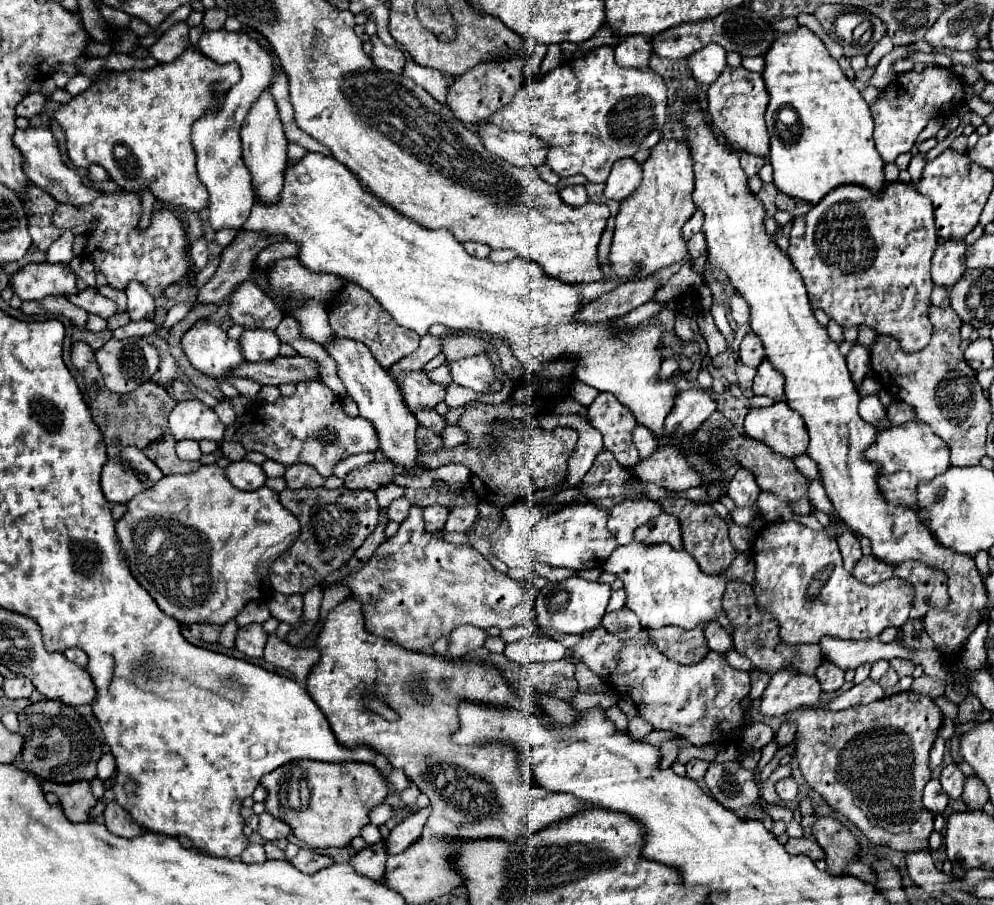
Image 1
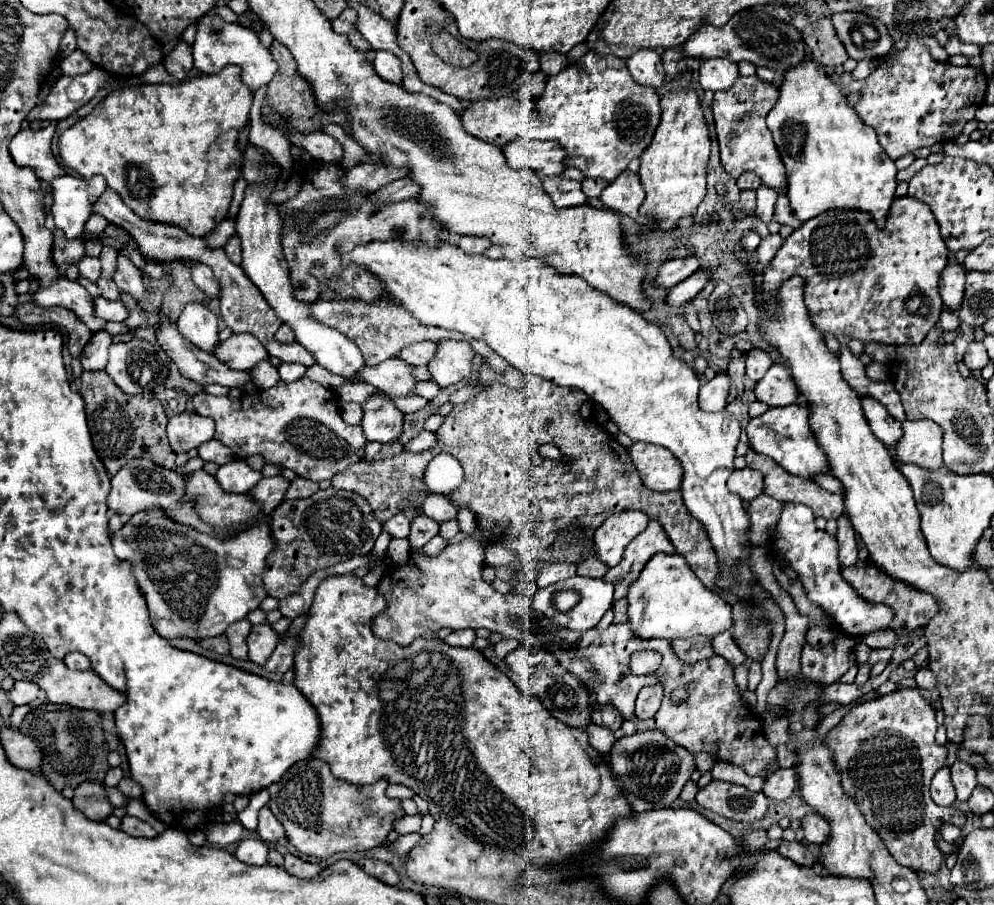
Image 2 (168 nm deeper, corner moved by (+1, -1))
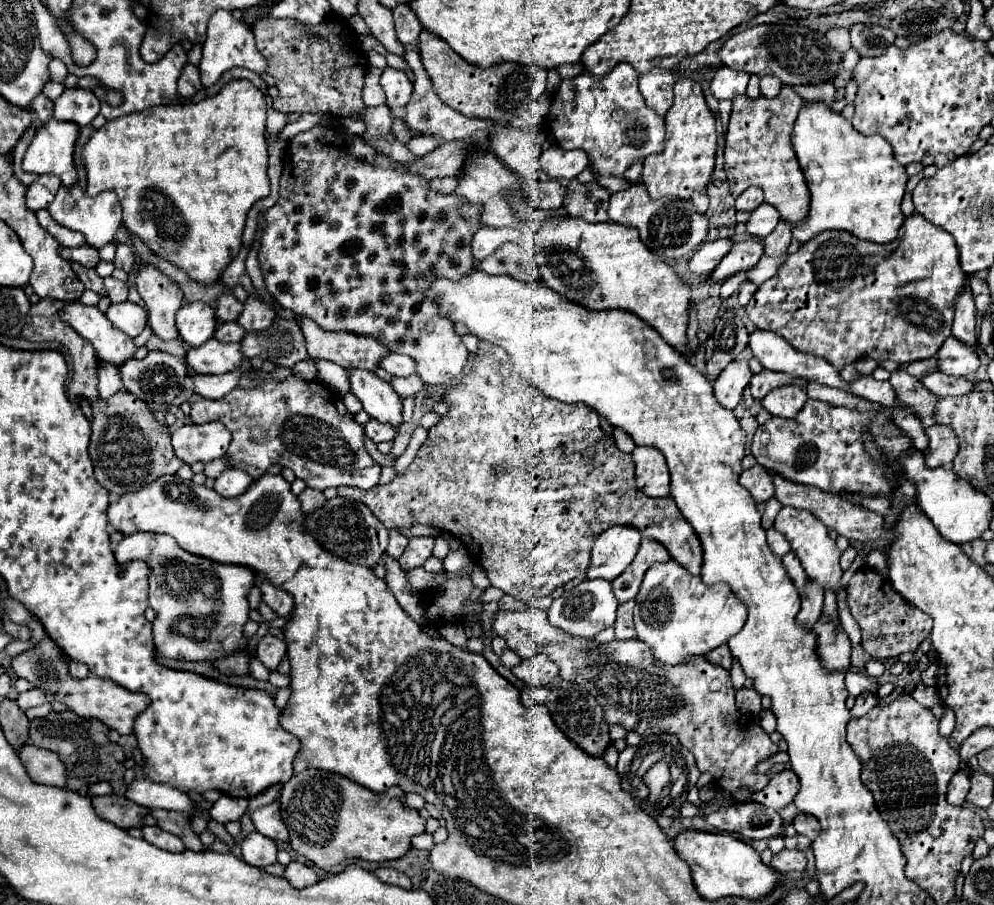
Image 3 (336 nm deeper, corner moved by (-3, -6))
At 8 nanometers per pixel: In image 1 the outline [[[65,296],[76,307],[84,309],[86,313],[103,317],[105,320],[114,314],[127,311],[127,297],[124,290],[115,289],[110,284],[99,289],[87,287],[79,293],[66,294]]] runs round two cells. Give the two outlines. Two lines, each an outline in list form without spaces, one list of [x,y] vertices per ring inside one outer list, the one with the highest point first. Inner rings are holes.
[[[110,284],[104,285],[98,289],[104,297],[112,300],[116,304],[117,313],[127,311],[127,297],[124,294],[124,290],[115,289]]]
[[[87,287],[87,289],[79,291],[79,293],[66,294],[65,296],[76,307],[84,309],[86,313],[103,317],[105,320],[117,314],[116,304],[98,292],[96,287]]]

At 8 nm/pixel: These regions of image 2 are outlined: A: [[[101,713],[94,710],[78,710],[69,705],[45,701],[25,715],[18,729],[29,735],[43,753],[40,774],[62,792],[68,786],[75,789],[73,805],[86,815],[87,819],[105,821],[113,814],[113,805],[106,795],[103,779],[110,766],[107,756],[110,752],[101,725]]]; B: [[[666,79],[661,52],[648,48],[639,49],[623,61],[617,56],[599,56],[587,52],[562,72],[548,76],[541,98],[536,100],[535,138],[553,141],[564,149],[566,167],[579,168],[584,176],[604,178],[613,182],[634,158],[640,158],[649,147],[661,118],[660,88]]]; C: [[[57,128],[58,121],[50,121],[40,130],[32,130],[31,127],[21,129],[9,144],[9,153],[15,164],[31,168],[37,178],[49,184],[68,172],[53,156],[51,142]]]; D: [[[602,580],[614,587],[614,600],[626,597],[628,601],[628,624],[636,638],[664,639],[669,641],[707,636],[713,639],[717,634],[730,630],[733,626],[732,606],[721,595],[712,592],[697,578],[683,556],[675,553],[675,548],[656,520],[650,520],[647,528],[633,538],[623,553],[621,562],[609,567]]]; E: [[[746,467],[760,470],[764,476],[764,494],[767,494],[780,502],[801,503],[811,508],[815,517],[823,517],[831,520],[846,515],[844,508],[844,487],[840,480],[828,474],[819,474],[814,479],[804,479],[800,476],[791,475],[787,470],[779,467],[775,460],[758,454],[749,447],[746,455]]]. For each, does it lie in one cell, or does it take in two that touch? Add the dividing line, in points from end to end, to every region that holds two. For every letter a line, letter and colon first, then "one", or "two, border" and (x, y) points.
A: two, border (101, 783), (83, 781), (76, 789)
B: two, border (626, 61), (626, 68), (630, 76), (637, 83), (654, 87), (658, 91)
C: one
D: two, border (674, 553), (655, 553), (644, 564), (637, 577), (630, 584), (625, 594), (626, 596)
E: two, border (814, 479), (818, 485), (831, 492), (843, 495)

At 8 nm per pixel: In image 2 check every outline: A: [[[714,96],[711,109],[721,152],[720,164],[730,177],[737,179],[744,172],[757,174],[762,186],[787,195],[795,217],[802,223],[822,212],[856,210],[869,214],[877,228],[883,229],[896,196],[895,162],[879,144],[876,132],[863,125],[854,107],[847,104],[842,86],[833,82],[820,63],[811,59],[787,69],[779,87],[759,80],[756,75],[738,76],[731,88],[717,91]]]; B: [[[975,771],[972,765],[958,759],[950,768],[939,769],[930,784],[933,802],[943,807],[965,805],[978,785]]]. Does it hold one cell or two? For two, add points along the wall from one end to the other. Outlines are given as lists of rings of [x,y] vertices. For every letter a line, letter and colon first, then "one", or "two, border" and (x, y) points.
A: two, border (779, 87), (776, 104), (767, 113), (765, 122), (785, 168), (786, 193)
B: two, border (950, 768), (950, 779), (957, 803)

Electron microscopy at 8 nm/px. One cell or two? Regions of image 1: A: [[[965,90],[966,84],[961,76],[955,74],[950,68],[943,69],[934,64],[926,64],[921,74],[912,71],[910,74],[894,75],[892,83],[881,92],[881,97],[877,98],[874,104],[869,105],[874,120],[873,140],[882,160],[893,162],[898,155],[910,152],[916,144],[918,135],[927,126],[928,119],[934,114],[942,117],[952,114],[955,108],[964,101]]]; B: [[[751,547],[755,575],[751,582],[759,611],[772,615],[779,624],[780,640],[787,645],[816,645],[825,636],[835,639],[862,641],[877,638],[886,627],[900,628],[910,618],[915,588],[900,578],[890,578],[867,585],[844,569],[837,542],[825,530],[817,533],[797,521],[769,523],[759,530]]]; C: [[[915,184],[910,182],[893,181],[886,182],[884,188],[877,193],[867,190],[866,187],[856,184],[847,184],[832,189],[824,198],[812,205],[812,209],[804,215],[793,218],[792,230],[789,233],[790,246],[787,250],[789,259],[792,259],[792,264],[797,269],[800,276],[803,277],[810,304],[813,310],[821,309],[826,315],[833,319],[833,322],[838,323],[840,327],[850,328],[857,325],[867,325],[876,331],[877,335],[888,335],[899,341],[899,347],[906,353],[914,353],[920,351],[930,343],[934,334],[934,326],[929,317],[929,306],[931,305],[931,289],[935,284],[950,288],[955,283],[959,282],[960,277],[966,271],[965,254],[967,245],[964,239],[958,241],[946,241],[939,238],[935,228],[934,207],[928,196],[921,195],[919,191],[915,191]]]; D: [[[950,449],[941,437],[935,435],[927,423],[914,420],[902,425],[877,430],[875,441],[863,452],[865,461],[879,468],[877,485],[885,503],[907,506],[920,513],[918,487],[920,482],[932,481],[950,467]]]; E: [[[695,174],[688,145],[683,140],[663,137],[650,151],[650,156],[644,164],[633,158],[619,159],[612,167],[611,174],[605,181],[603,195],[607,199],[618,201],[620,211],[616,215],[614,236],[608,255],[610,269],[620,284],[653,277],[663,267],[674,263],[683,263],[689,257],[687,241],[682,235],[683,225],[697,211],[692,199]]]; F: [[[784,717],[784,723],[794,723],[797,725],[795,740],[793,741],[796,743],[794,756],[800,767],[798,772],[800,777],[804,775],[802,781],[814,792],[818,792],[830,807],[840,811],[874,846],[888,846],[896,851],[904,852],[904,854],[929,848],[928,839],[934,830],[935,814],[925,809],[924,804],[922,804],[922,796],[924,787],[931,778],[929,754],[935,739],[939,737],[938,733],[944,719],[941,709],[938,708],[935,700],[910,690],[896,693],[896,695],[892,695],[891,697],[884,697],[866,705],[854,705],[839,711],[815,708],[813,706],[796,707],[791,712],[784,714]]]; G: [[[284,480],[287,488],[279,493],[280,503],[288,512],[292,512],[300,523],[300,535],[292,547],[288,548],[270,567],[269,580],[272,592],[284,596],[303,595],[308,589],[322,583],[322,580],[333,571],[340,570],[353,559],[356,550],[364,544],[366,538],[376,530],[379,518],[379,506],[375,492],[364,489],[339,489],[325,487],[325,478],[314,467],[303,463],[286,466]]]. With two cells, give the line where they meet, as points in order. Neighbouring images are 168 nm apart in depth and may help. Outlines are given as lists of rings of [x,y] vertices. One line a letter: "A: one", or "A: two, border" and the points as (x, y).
A: one
B: one
C: two, border (939, 238), (930, 260), (930, 276), (934, 283)
D: one
E: two, border (642, 165), (642, 177), (639, 185), (618, 201)
F: one
G: two, border (324, 487), (305, 487), (287, 488)

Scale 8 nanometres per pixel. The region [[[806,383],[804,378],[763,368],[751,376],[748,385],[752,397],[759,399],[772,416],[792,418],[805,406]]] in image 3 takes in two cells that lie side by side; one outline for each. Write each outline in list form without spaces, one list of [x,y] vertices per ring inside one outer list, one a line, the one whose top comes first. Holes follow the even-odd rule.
[[[763,368],[762,371],[751,376],[748,385],[751,388],[750,392],[752,397],[754,397],[755,400],[761,400],[764,395],[769,393],[769,391],[772,391],[772,389],[775,389],[780,385],[794,384],[806,386],[806,383],[808,382],[804,378],[791,376],[785,372],[770,371],[767,368]]]
[[[788,384],[772,389],[760,402],[772,416],[792,418],[805,406],[807,398],[806,386]]]

